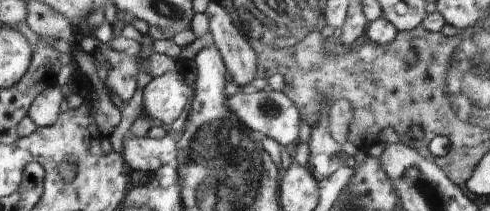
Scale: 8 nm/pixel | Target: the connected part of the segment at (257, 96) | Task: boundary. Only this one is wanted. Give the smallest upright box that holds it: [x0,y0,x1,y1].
[228,87,301,150]

